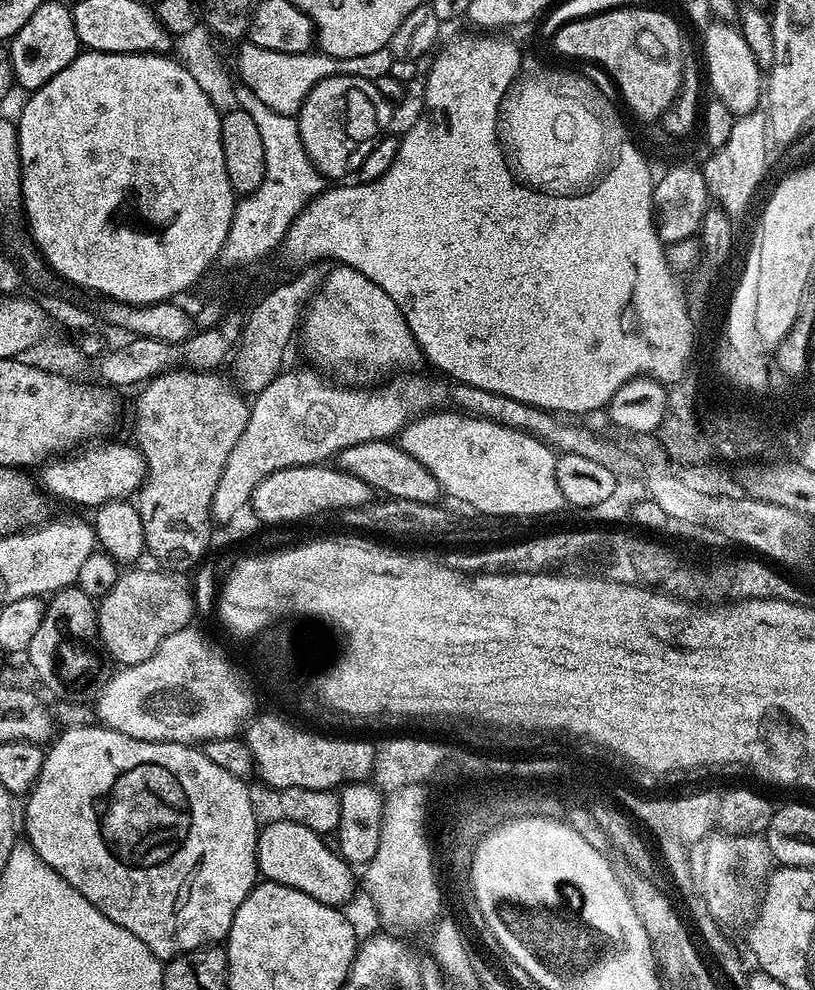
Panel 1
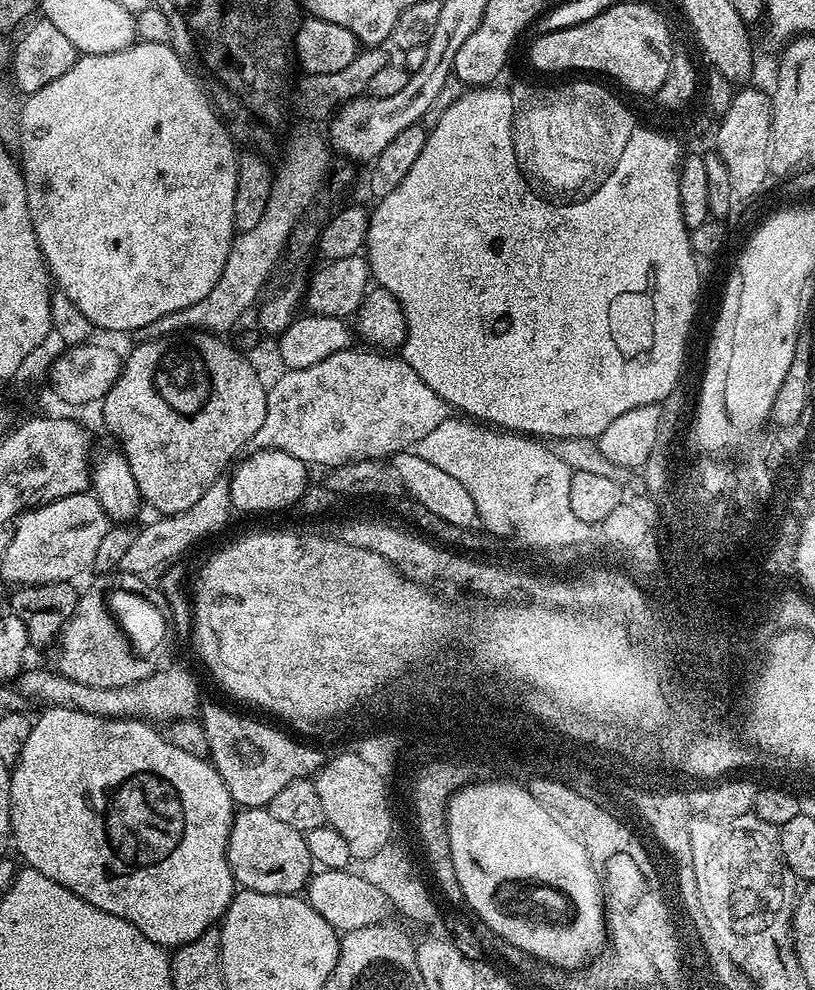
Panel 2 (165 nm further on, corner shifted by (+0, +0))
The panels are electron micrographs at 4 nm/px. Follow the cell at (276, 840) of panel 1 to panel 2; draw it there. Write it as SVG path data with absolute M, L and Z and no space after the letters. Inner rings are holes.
M267 807L245 808L233 815L228 861L232 877L241 889L275 896L303 893L314 871L305 833L278 822L278 818L268 813Z

